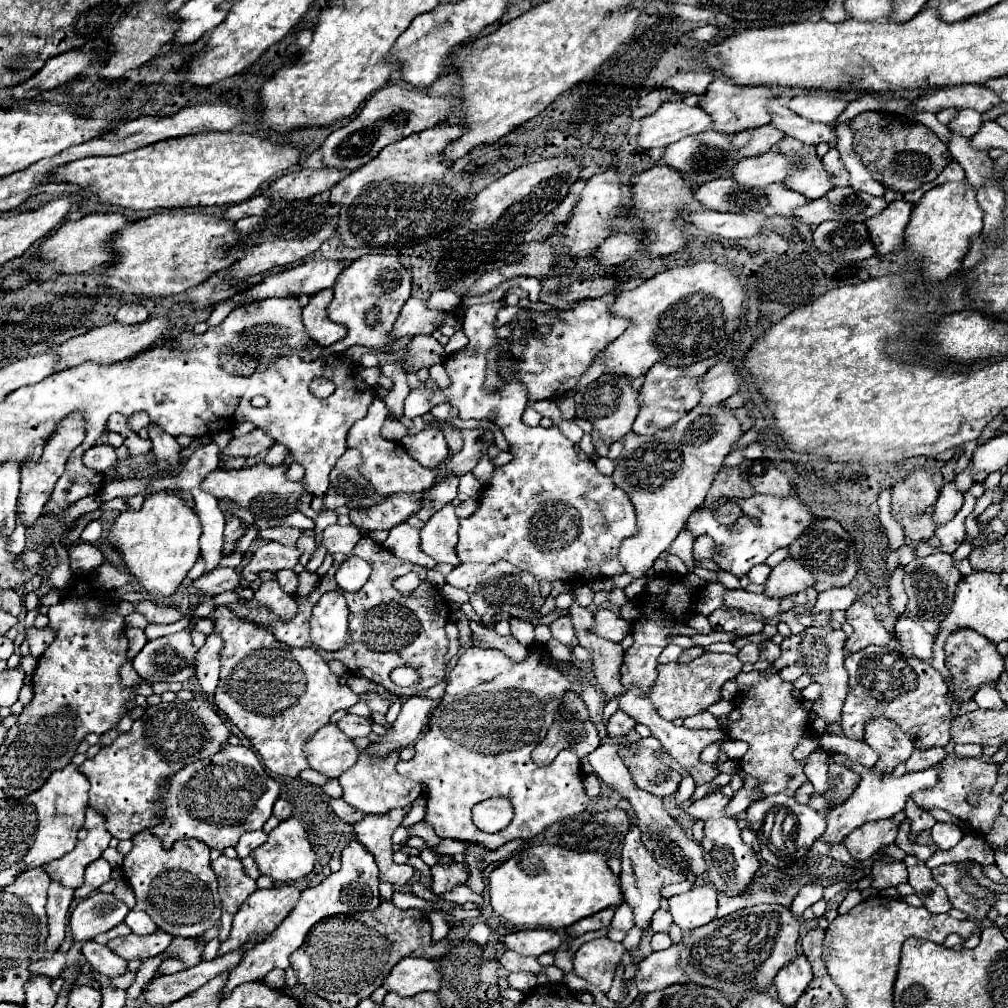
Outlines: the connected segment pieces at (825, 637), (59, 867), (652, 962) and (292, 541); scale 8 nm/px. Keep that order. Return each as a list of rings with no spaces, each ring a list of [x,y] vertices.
[[[808,628],[804,634],[792,634],[784,638],[782,642],[782,654],[780,658],[772,664],[774,668],[784,668],[784,666],[802,666],[806,674],[814,678],[822,686],[822,696],[812,704],[812,712],[816,712],[820,718],[824,718],[828,724],[830,722],[840,722],[840,712],[844,698],[848,694],[848,672],[844,668],[844,644],[846,644],[846,634],[842,630],[824,630],[824,628]]]
[[[94,808],[86,810],[86,822],[78,832],[78,842],[72,852],[48,864],[48,872],[54,880],[68,888],[78,888],[84,884],[84,868],[100,858],[100,854],[108,848],[112,836],[106,830],[106,820],[102,812]]]
[[[684,942],[672,944],[666,950],[652,952],[646,960],[638,964],[638,976],[634,978],[634,982],[638,984],[638,990],[642,994],[662,990],[676,982],[678,984],[690,982],[688,972],[684,972],[680,964],[680,952],[684,950],[684,946],[686,946]]]
[[[276,526],[276,528],[262,530],[258,536],[264,538],[264,540],[282,542],[282,544],[292,548],[292,546],[296,546],[296,540],[302,536],[302,530],[300,528],[288,528],[288,526]]]

